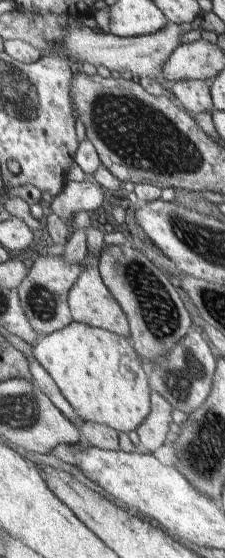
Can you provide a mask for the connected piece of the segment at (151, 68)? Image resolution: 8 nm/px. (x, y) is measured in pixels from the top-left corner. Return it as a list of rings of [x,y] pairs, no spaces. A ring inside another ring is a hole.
[[[71,17],[68,20],[68,37],[64,38],[64,42],[60,44],[59,52],[66,57],[74,60],[75,63],[88,62],[95,66],[105,66],[110,71],[123,72],[128,70],[132,76],[141,78],[152,78],[152,80],[158,80],[162,84],[169,85],[168,90],[172,92],[172,100],[180,107],[185,108],[184,104],[178,99],[178,96],[174,93],[174,83],[170,83],[166,79],[164,74],[164,68],[166,68],[166,62],[170,60],[172,54],[176,48],[182,44],[182,28],[178,26],[178,23],[170,23],[170,26],[166,26],[164,30],[156,32],[156,34],[149,34],[148,36],[139,37],[119,37],[114,33],[94,32],[93,29],[83,22],[81,17]]]

